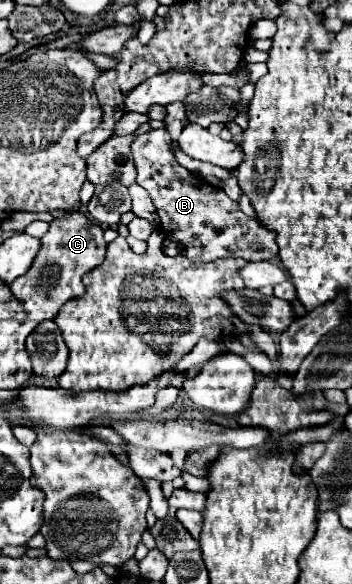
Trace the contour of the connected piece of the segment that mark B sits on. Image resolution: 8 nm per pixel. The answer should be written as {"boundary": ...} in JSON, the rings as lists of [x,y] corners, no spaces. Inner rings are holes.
{"boundary":[[[167,129],[137,135],[131,143],[137,183],[149,191],[165,237],[179,243],[183,255],[193,263],[209,263],[219,257],[241,257],[251,263],[273,259],[277,255],[275,233],[267,231],[257,219],[247,217],[223,189],[181,167],[175,161],[171,143]]]}

